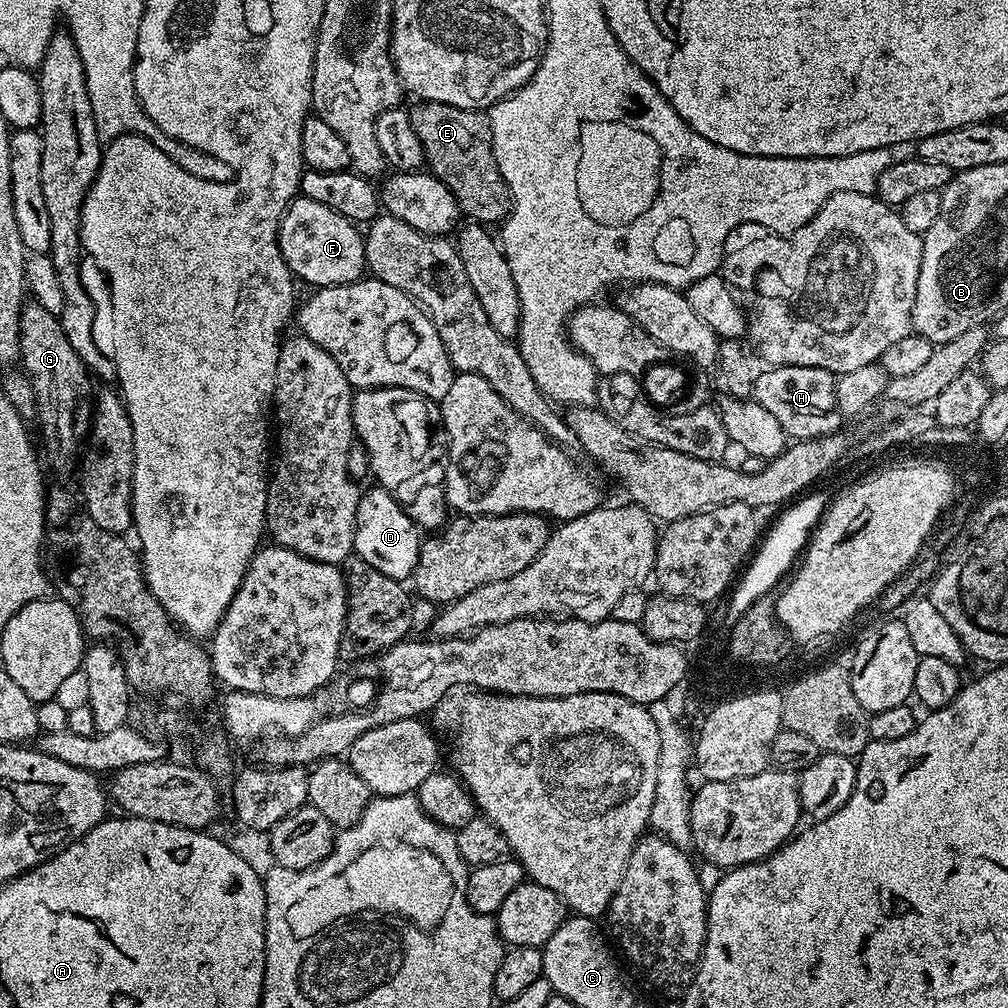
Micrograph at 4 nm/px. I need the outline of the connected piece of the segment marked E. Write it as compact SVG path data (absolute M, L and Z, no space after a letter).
M433 100L427 102L417 103L417 108L411 109L410 115L412 118L412 125L414 130L418 134L418 138L422 142L422 150L424 151L424 158L426 161L427 171L431 172L432 175L440 179L454 194L454 198L460 204L460 211L469 221L477 224L483 224L485 226L493 226L492 224L499 225L502 221L507 218L512 212L512 195L510 190L506 186L506 182L502 178L502 174L498 170L498 162L494 158L492 153L492 122L489 113L484 110L477 110L475 108L459 108L458 106L450 106L449 104L439 104Z

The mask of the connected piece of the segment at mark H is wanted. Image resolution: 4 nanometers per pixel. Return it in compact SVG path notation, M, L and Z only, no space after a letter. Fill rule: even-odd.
M772 366L764 371L768 372L761 371L757 375L752 396L778 418L789 438L813 440L841 431L842 417L834 398L836 376L833 373L814 366Z

